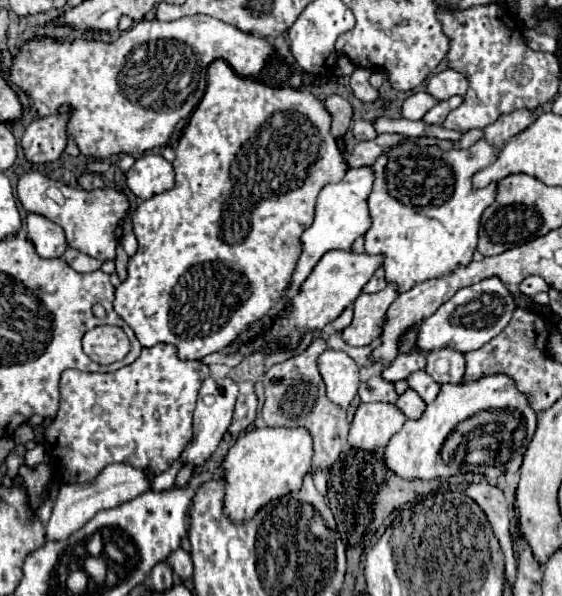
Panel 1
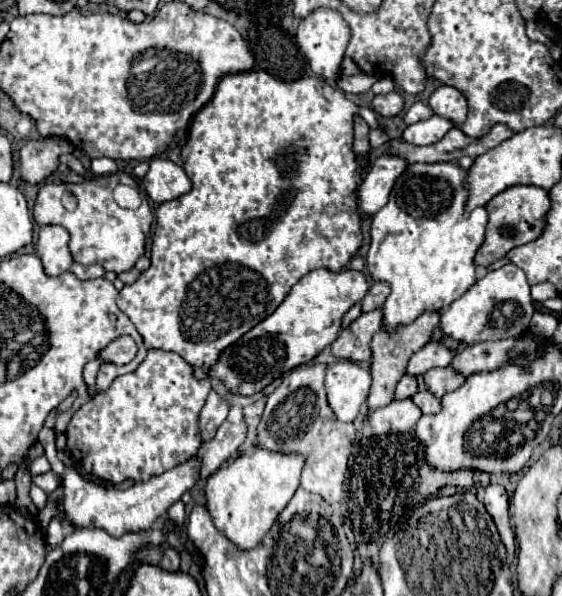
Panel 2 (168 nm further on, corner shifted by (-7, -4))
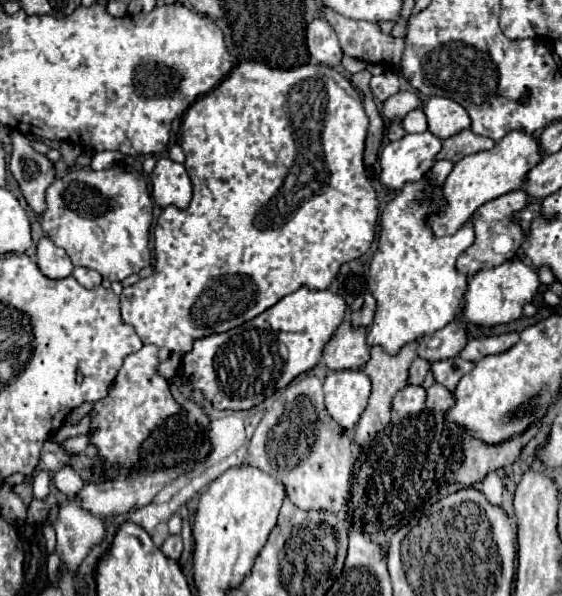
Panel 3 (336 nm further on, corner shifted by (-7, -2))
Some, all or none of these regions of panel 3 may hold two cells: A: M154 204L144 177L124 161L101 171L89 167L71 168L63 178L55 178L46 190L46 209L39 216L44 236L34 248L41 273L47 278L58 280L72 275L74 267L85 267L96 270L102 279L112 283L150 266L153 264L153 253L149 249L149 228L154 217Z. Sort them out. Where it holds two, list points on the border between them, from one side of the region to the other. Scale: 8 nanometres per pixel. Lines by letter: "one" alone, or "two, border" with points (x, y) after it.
A: two, border (44, 236), (46, 235), (58, 245), (66, 253), (74, 266)

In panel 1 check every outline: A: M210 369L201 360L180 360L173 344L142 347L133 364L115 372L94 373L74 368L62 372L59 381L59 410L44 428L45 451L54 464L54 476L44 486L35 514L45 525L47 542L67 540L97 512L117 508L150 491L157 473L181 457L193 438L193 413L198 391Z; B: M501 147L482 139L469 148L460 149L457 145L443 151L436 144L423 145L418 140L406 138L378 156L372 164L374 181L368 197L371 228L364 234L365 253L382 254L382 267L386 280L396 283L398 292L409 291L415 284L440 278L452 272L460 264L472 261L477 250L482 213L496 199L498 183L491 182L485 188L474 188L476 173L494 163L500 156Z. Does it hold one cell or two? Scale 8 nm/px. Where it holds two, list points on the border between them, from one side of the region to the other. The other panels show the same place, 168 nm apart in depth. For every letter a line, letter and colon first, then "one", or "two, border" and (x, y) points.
A: two, border (156, 473), (148, 465), (107, 464), (91, 480), (64, 484), (58, 490), (44, 524)
B: one

